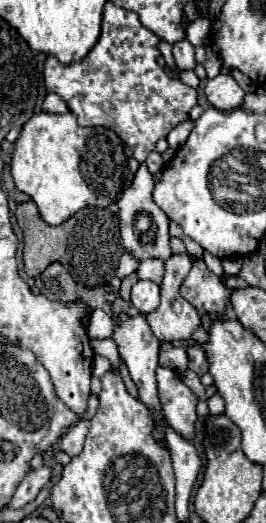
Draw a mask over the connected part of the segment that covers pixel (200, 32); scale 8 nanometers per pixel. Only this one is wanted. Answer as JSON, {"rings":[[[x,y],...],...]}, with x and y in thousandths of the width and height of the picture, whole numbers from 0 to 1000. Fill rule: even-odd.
{"rings":[[[741,31],[741,38],[718,42],[711,54],[703,54],[703,76],[711,76],[726,88],[763,88],[786,57],[793,57],[793,38]]]}

